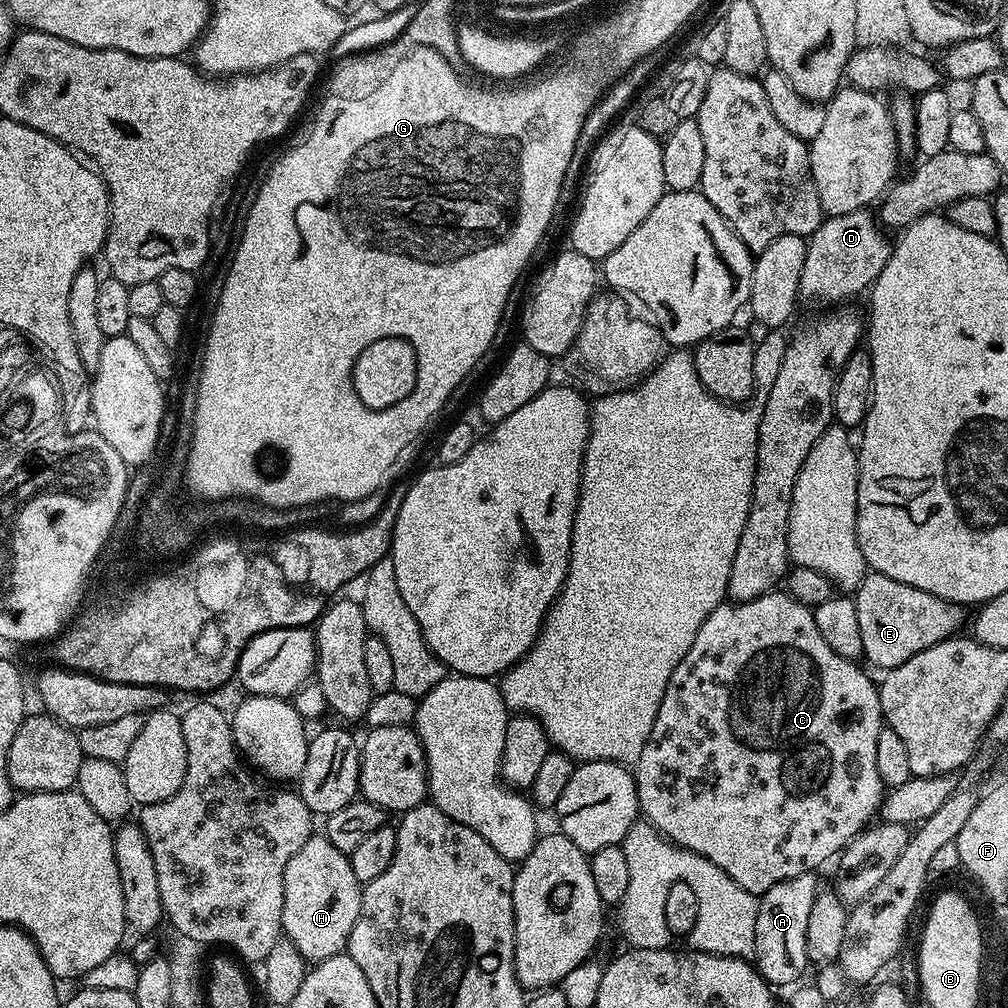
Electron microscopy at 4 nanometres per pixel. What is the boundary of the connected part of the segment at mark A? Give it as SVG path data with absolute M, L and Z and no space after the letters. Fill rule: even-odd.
M811 872L786 882L770 886L758 900L758 918L754 918L754 967L769 985L795 985L810 961L806 954L806 922L810 918L810 906L814 902L818 885Z

